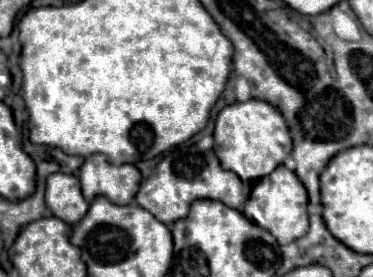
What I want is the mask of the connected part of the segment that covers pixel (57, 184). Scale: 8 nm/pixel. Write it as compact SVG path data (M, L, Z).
M54 173L48 177L46 205L54 217L70 225L78 223L88 211L88 203L80 191L80 181L66 173Z

